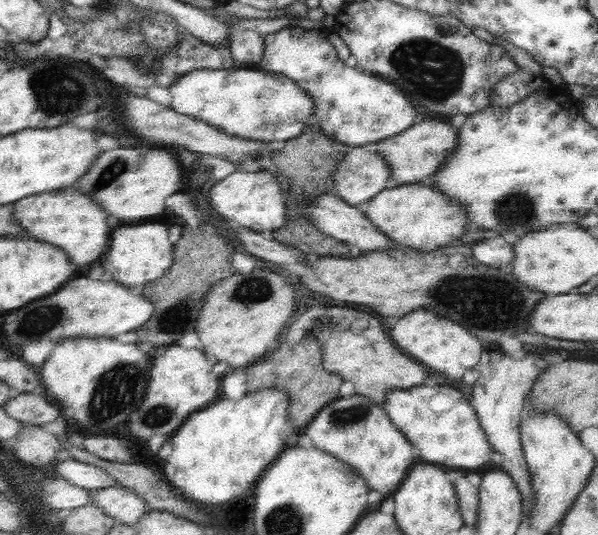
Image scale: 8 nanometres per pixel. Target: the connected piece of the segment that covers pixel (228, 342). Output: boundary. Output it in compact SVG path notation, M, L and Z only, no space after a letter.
M257 264L247 276L233 274L219 280L207 290L195 324L195 334L201 340L203 354L213 362L227 364L229 368L247 368L261 362L277 346L277 336L295 314L293 296L295 282L275 274L271 264Z

